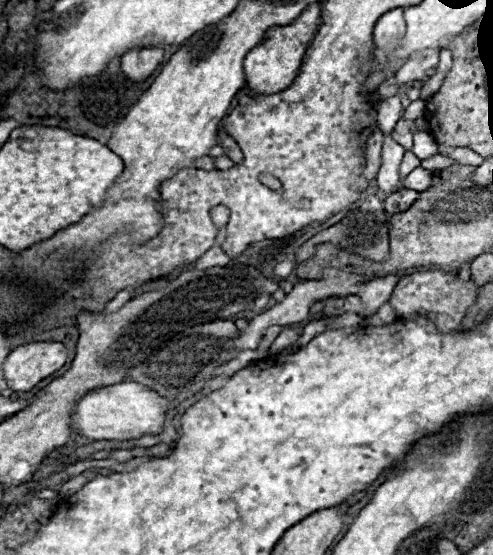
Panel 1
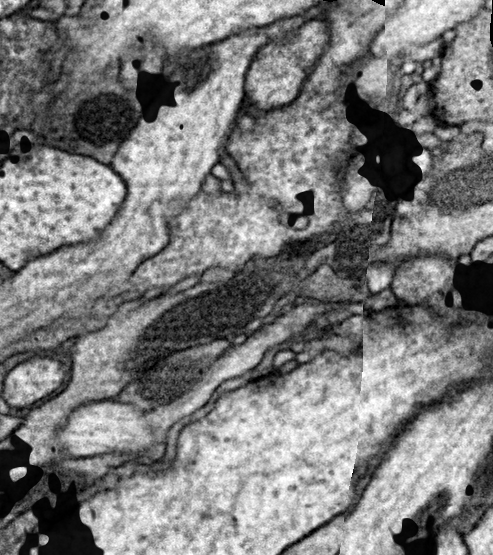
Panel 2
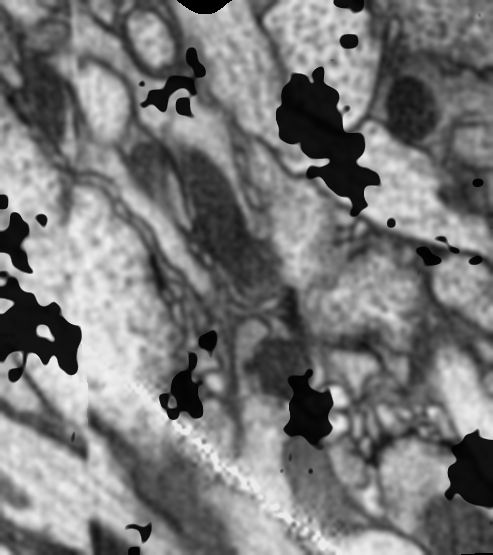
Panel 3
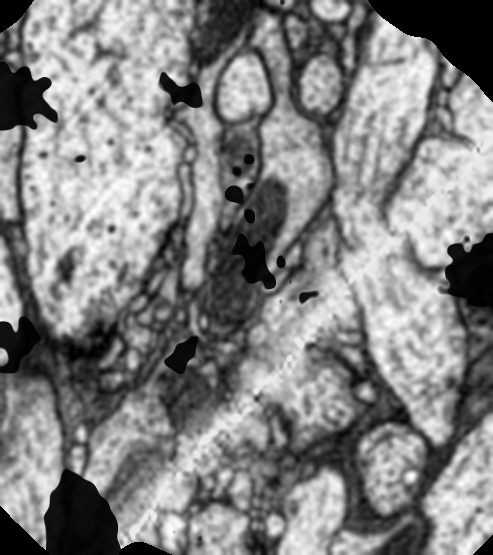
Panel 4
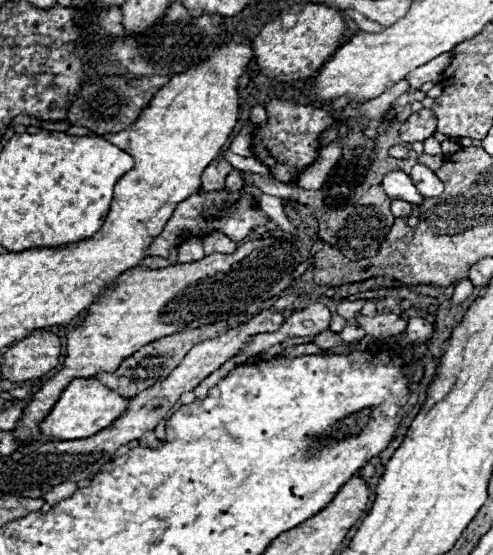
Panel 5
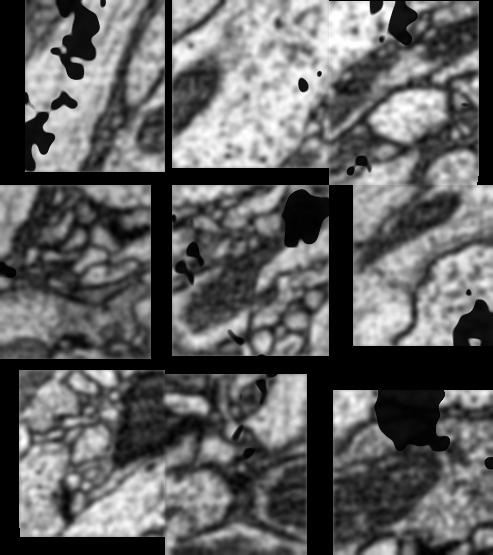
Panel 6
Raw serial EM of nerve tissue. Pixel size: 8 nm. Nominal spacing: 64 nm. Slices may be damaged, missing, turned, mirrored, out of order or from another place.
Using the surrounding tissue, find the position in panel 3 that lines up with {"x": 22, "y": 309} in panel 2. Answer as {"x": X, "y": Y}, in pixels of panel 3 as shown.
{"x": 222, "y": 29}

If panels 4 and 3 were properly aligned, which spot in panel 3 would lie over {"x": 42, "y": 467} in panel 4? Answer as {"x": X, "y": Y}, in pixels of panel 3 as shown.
{"x": 246, "y": 527}

